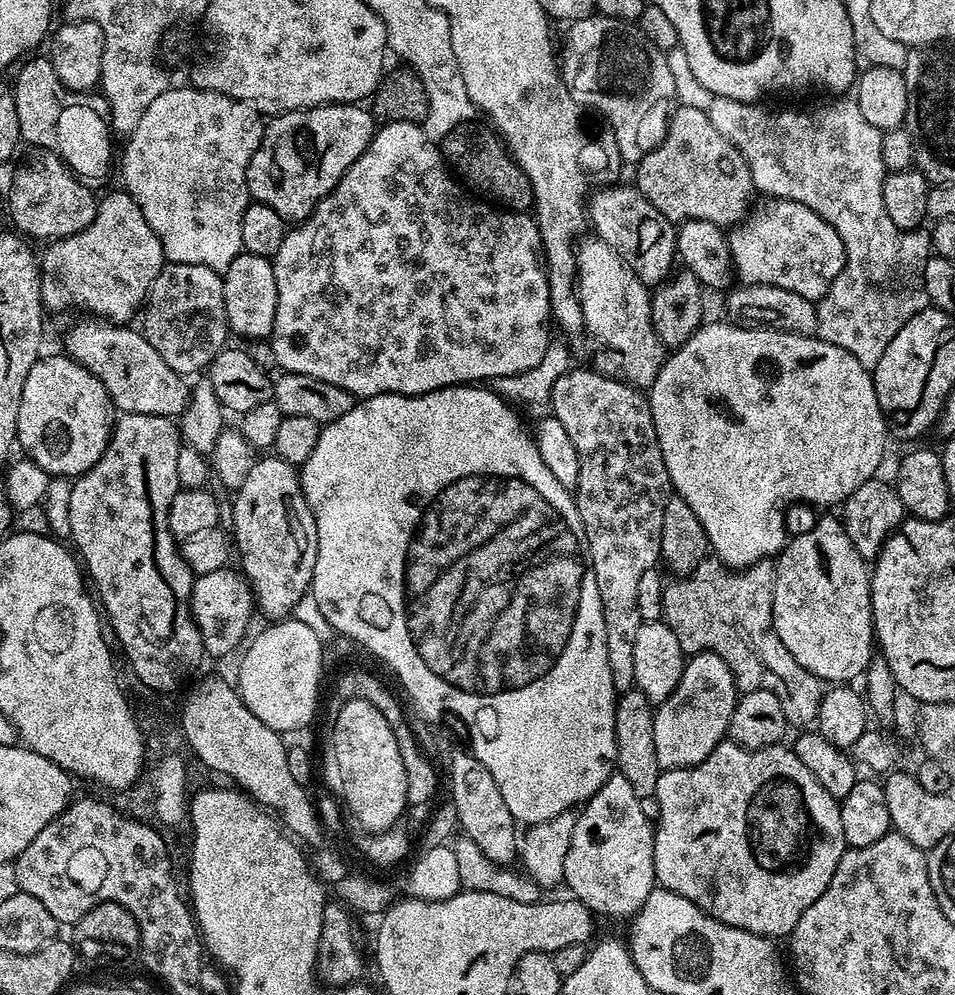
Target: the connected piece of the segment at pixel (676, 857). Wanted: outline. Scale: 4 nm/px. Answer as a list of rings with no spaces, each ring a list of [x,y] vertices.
[[[720,742],[715,745],[716,748],[709,754],[705,760],[700,760],[697,764],[692,764],[689,768],[672,768],[661,771],[658,778],[658,786],[656,787],[656,794],[654,803],[656,808],[660,811],[660,821],[657,819],[654,824],[654,835],[656,841],[654,842],[654,870],[656,871],[656,883],[659,887],[669,888],[674,894],[678,894],[682,898],[686,898],[690,902],[694,902],[694,906],[702,909],[707,916],[714,917],[718,922],[722,922],[731,928],[738,930],[746,930],[750,934],[758,934],[765,938],[777,938],[776,936],[787,937],[794,930],[794,926],[798,922],[798,918],[802,918],[802,914],[806,914],[806,910],[810,906],[814,906],[814,902],[818,902],[818,898],[822,898],[822,894],[826,890],[826,886],[830,886],[830,878],[834,878],[834,870],[838,866],[838,862],[842,858],[845,850],[844,835],[842,834],[842,818],[840,817],[840,805],[830,794],[826,794],[826,790],[822,790],[822,786],[818,786],[818,778],[814,778],[814,774],[810,774],[810,770],[806,770],[806,766],[802,766],[802,762],[798,762],[798,758],[792,753],[791,747],[788,746],[773,746],[770,748],[742,748],[739,744],[731,742]]]

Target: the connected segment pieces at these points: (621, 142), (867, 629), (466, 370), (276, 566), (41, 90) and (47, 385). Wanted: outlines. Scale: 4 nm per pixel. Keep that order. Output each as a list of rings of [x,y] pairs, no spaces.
[[[593,14],[581,20],[571,21],[567,28],[568,49],[565,50],[564,56],[562,52],[562,59],[558,64],[564,77],[564,85],[585,109],[607,120],[614,130],[621,161],[639,162],[645,154],[660,145],[668,129],[668,120],[674,111],[673,105],[660,104],[663,100],[671,101],[676,95],[667,55],[658,51],[631,23],[622,20]]]
[[[824,516],[809,532],[791,537],[774,571],[772,625],[798,666],[836,686],[863,677],[874,659],[872,582],[869,565],[854,550],[843,523]]]
[[[381,123],[367,150],[357,158],[354,166],[350,166],[350,170],[346,170],[346,174],[342,174],[338,186],[334,186],[332,193],[320,202],[307,220],[297,223],[284,237],[282,250],[278,250],[272,260],[272,269],[278,286],[278,306],[270,342],[274,346],[277,365],[285,372],[306,374],[342,386],[342,390],[356,398],[387,392],[421,396],[456,384],[489,382],[503,375],[520,376],[542,362],[550,343],[548,324],[552,320],[552,307],[548,274],[540,247],[540,227],[528,212],[501,210],[469,195],[454,179],[437,141],[431,140],[419,123]]]
[[[268,454],[265,460],[257,459],[252,465],[250,474],[246,478],[246,482],[242,482],[242,486],[235,489],[234,496],[236,496],[236,501],[232,504],[232,528],[231,531],[234,533],[234,548],[238,553],[240,552],[240,564],[238,563],[239,571],[242,573],[245,580],[252,588],[252,595],[254,597],[255,607],[265,616],[265,621],[268,622],[279,622],[285,618],[291,617],[292,612],[300,604],[300,599],[303,596],[307,597],[309,595],[310,589],[312,587],[312,582],[316,574],[316,559],[318,558],[318,526],[316,525],[316,519],[314,514],[310,510],[310,506],[306,502],[304,497],[304,491],[300,485],[300,473],[298,471],[297,465],[288,464],[286,461],[280,459],[279,456],[275,454]]]
[[[25,59],[19,65],[20,73],[12,88],[14,106],[18,110],[21,141],[25,145],[33,144],[33,149],[53,152],[77,178],[85,182],[104,182],[114,168],[114,133],[108,121],[108,103],[104,101],[103,95],[72,92],[62,86],[58,74],[54,74],[51,59],[32,59]]]
[[[59,354],[60,356],[48,356],[38,359],[34,362],[34,366],[30,366],[30,374],[26,374],[26,387],[22,389],[22,406],[18,406],[18,430],[16,431],[16,439],[19,447],[24,447],[23,455],[27,459],[38,462],[38,466],[42,466],[42,470],[48,472],[52,478],[75,478],[89,472],[98,462],[98,458],[102,458],[102,454],[106,450],[109,438],[112,437],[112,429],[114,427],[114,405],[112,399],[106,394],[106,386],[102,386],[102,382],[98,382],[98,378],[94,378],[94,374],[83,368],[76,360],[67,354]]]

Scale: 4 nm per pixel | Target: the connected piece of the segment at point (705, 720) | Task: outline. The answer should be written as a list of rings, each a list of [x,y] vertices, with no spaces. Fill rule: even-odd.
[[[697,652],[687,657],[674,694],[670,694],[670,698],[655,709],[656,727],[660,730],[676,728],[676,736],[680,740],[723,741],[728,736],[728,723],[737,699],[736,679],[732,676],[730,666],[726,666],[718,654]]]

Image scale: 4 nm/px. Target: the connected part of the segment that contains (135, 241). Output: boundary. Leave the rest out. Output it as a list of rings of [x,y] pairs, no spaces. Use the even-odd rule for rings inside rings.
[[[127,191],[109,192],[101,199],[96,206],[94,222],[86,226],[73,236],[67,236],[61,240],[51,241],[48,248],[39,257],[40,265],[40,297],[45,309],[52,312],[68,312],[71,308],[77,308],[92,318],[99,318],[105,322],[111,322],[117,326],[124,326],[129,323],[132,315],[141,311],[142,305],[148,299],[148,291],[158,278],[161,268],[166,261],[162,242],[150,230],[150,222],[142,218],[142,210],[138,202],[128,195]]]

